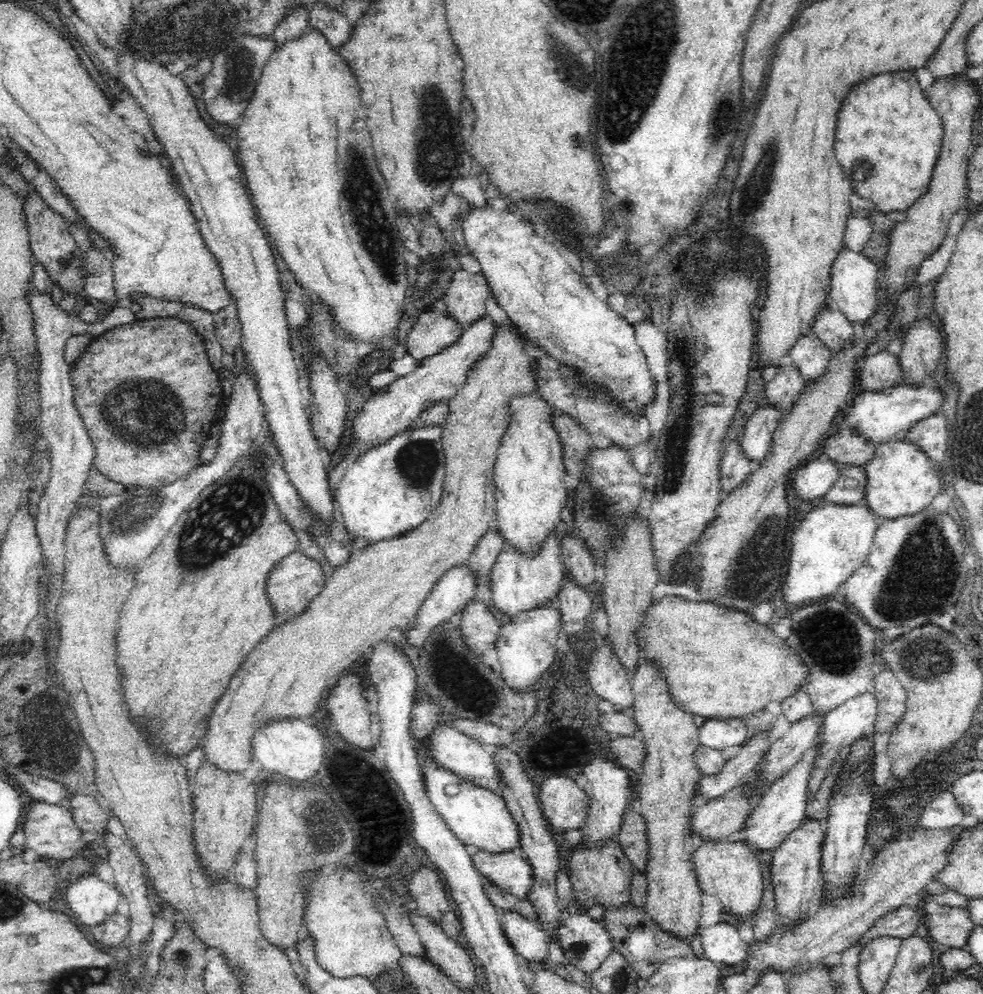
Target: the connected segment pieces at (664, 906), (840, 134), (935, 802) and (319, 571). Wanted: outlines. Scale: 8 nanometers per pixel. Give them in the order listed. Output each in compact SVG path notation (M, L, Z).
M644 657L640 660L638 671L632 674L632 690L635 694L633 721L637 725L637 731L644 743L645 750L645 757L638 772L640 774L638 780L642 787L638 797L648 841L648 862L645 868L648 888L644 904L648 913L654 917L654 921L658 921L667 932L684 937L684 939L692 938L700 924L703 893L691 859L692 851L699 845L700 838L692 833L693 817L690 816L690 810L694 810L694 805L697 804L696 794L699 792L699 781L704 776L698 768L694 756L694 752L700 746L699 726L696 725L692 714L681 710L672 701L660 671L652 663L644 661Z
M904 69L862 78L848 90L838 112L833 147L835 158L842 164L845 179L852 182L854 190L865 199L874 200L874 205L881 212L898 212L905 211L928 190L936 160L940 156L942 134L941 116L920 87L914 70Z
M948 788L925 804L919 820L922 827L949 827L962 822L964 815L958 799Z
M296 549L276 564L276 568L272 570L270 578L268 578L268 584L266 584L268 592L266 593L270 595L270 603L274 605L276 616L284 615L284 617L292 618L306 610L308 603L322 592L326 582L322 564L318 560L306 556L300 549Z

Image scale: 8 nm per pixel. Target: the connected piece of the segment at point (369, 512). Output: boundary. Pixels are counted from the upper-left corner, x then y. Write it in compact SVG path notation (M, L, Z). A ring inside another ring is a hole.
M417 423L414 428L400 431L384 442L363 450L348 467L339 484L332 489L333 498L338 502L346 530L356 538L370 543L389 539L412 530L437 507L443 493L445 477L445 454L441 438L443 425Z

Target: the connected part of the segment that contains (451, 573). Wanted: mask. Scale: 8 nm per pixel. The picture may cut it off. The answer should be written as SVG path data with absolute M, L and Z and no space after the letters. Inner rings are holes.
M464 561L461 565L450 567L438 579L430 594L424 599L420 612L416 614L415 623L407 628L408 636L406 636L406 639L408 644L416 648L424 647L425 642L434 634L434 630L438 626L448 622L458 610L462 610L463 606L474 596L476 588L476 575L472 573L467 561Z

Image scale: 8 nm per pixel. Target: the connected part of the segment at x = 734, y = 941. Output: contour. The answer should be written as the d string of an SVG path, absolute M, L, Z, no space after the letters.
M718 922L703 928L700 933L701 946L705 957L717 964L723 963L735 968L748 956L748 946L740 937L736 926L730 922Z

